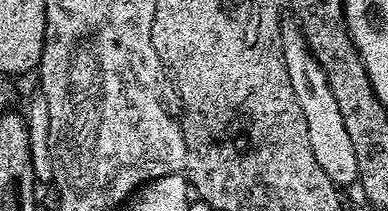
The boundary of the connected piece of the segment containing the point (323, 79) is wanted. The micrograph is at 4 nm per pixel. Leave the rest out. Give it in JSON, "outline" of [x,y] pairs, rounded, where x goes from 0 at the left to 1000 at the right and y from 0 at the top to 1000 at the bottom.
{"outline":[[[745,90],[727,114],[724,218],[750,374],[750,422],[791,583],[791,659],[802,659],[802,716],[812,758],[822,768],[822,791],[832,791],[843,848],[853,848],[861,877],[887,886],[907,858],[912,872],[925,839],[925,754],[915,735],[915,692],[905,678],[905,640],[894,640],[884,545],[874,545],[874,488],[863,488],[863,450],[843,393],[843,355],[832,355],[832,318],[822,318],[807,270],[763,95]]]}

